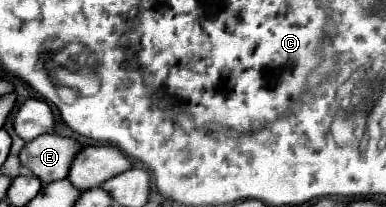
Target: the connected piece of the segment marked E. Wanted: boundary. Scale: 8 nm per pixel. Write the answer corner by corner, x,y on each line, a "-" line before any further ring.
45,134
25,144
19,154
19,160
43,184
49,184
67,178
73,158
77,156
77,152
81,152
81,148
83,146
73,138

